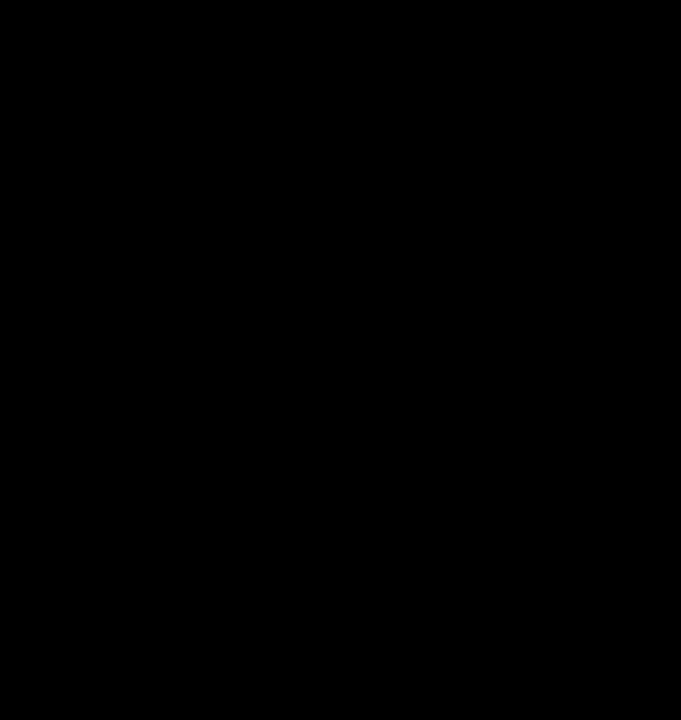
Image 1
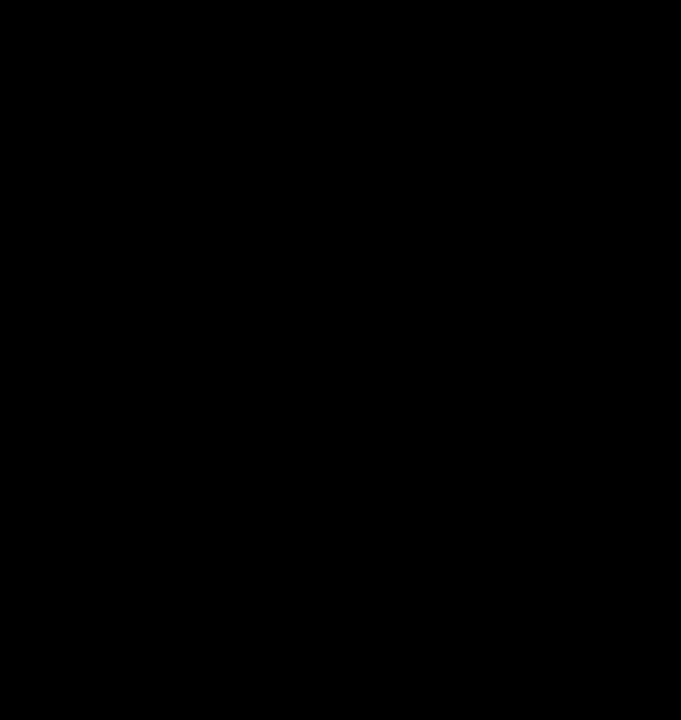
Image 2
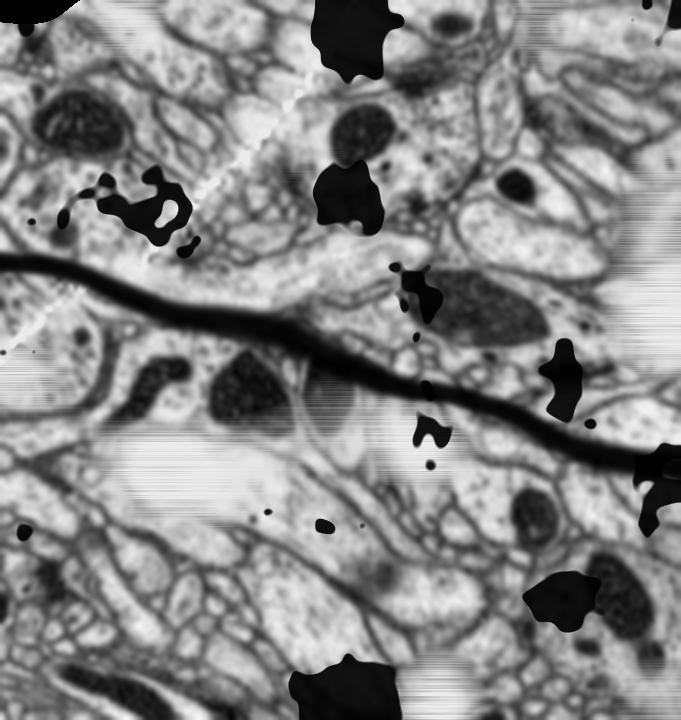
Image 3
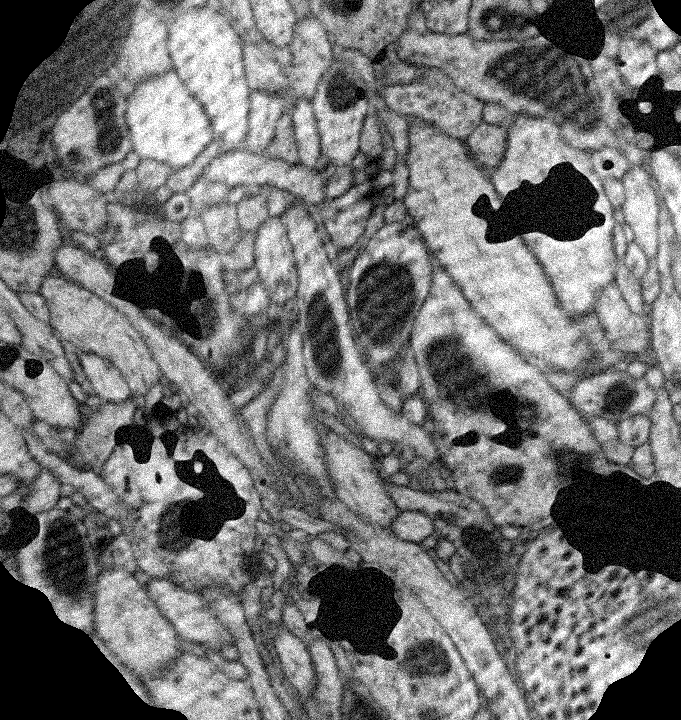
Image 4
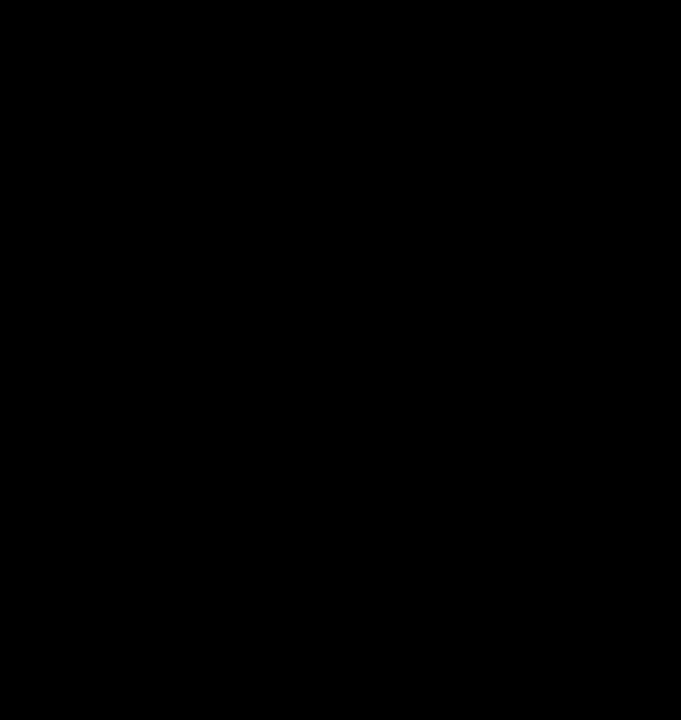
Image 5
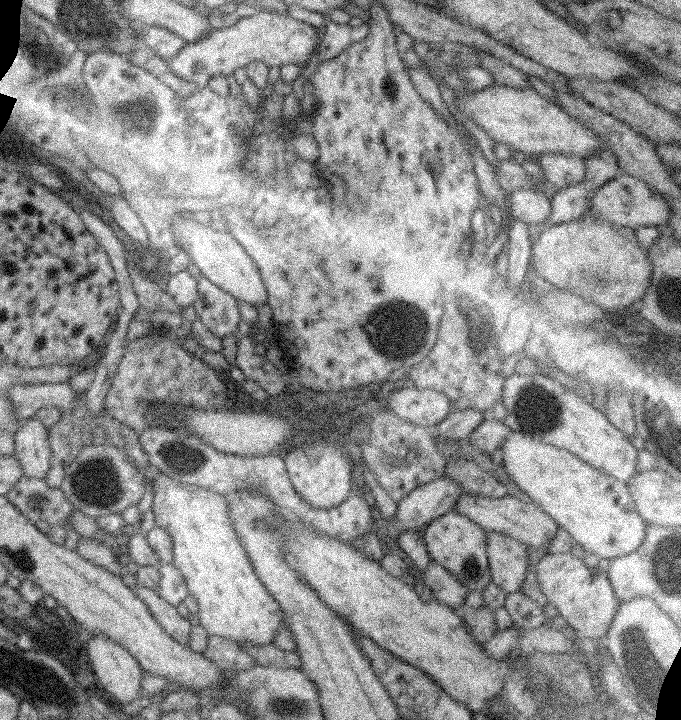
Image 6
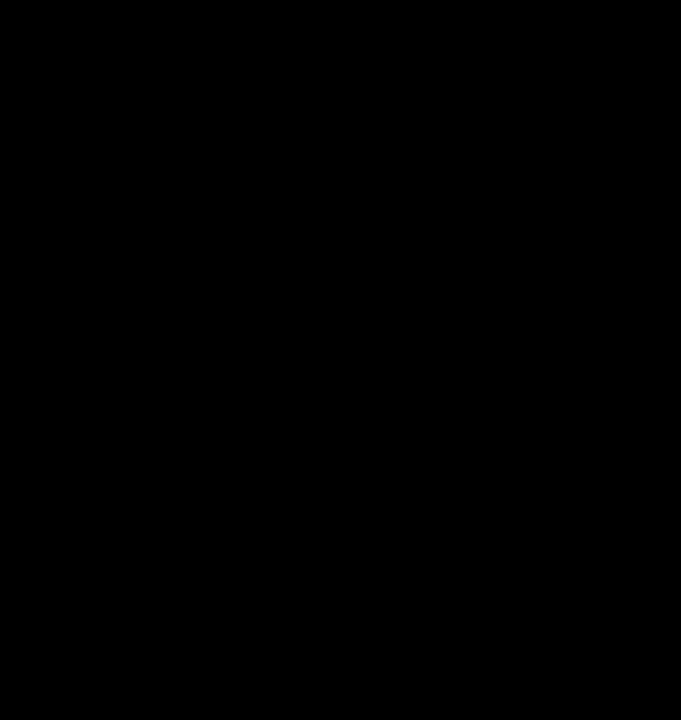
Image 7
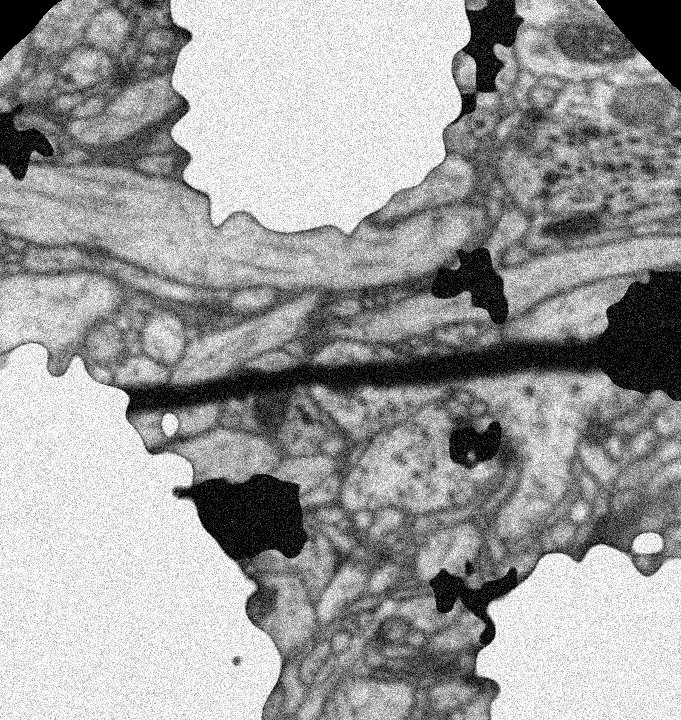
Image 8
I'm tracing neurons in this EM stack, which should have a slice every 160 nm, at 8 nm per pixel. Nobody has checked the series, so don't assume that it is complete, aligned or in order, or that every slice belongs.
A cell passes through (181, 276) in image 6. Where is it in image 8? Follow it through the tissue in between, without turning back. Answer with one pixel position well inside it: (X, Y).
(513, 224)

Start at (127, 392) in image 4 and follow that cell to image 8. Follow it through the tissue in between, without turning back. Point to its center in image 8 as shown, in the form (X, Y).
(387, 519)

